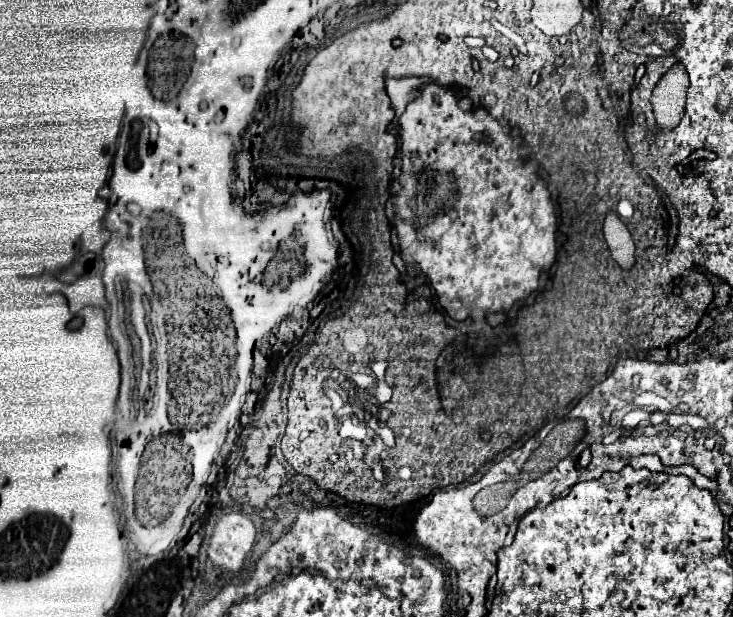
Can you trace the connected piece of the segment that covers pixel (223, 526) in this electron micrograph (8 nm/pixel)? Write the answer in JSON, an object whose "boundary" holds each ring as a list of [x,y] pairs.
{"boundary":[[[242,513],[224,515],[212,533],[208,557],[220,569],[228,573],[238,573],[244,565],[246,555],[252,551],[256,541],[254,523]]]}

